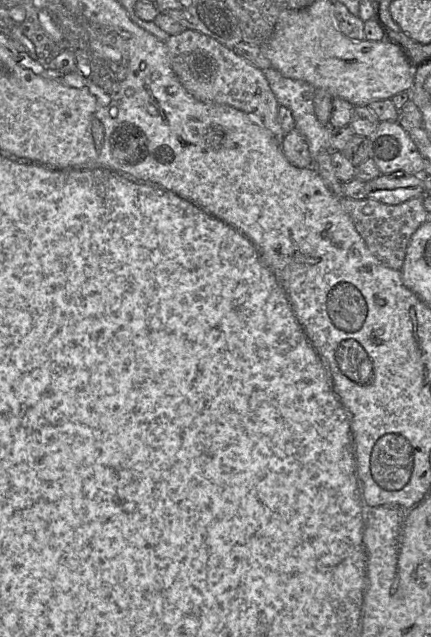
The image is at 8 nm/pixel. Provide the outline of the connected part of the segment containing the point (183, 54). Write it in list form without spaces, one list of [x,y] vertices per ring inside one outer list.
[[[185,29],[171,35],[165,45],[170,65],[185,89],[196,99],[232,106],[257,119],[281,144],[285,135],[278,121],[278,107],[274,93],[261,69],[237,55],[232,49],[198,31]]]

